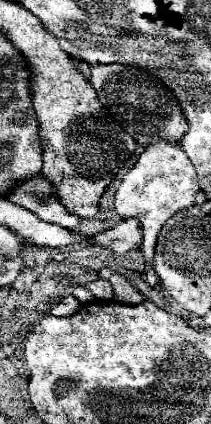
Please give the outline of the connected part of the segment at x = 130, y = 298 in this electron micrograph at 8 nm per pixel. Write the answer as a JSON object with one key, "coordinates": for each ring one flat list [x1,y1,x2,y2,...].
{"coordinates":[[114,275,110,277,110,283,112,283,112,289,114,289,114,299,118,303,140,303,140,301,146,301,146,297,128,283,128,279,120,277,120,275]]}

